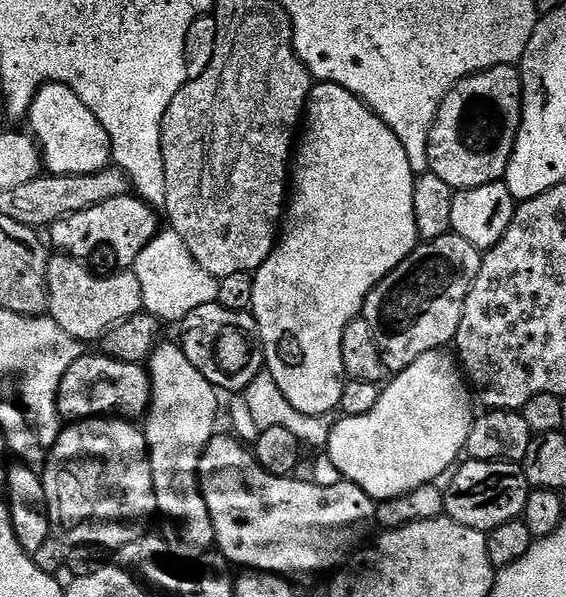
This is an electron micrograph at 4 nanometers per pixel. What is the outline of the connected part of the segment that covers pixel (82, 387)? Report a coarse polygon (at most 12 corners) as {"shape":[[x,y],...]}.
{"shape":[[85,352],[57,382],[69,424],[141,420],[153,385],[144,365]]}

